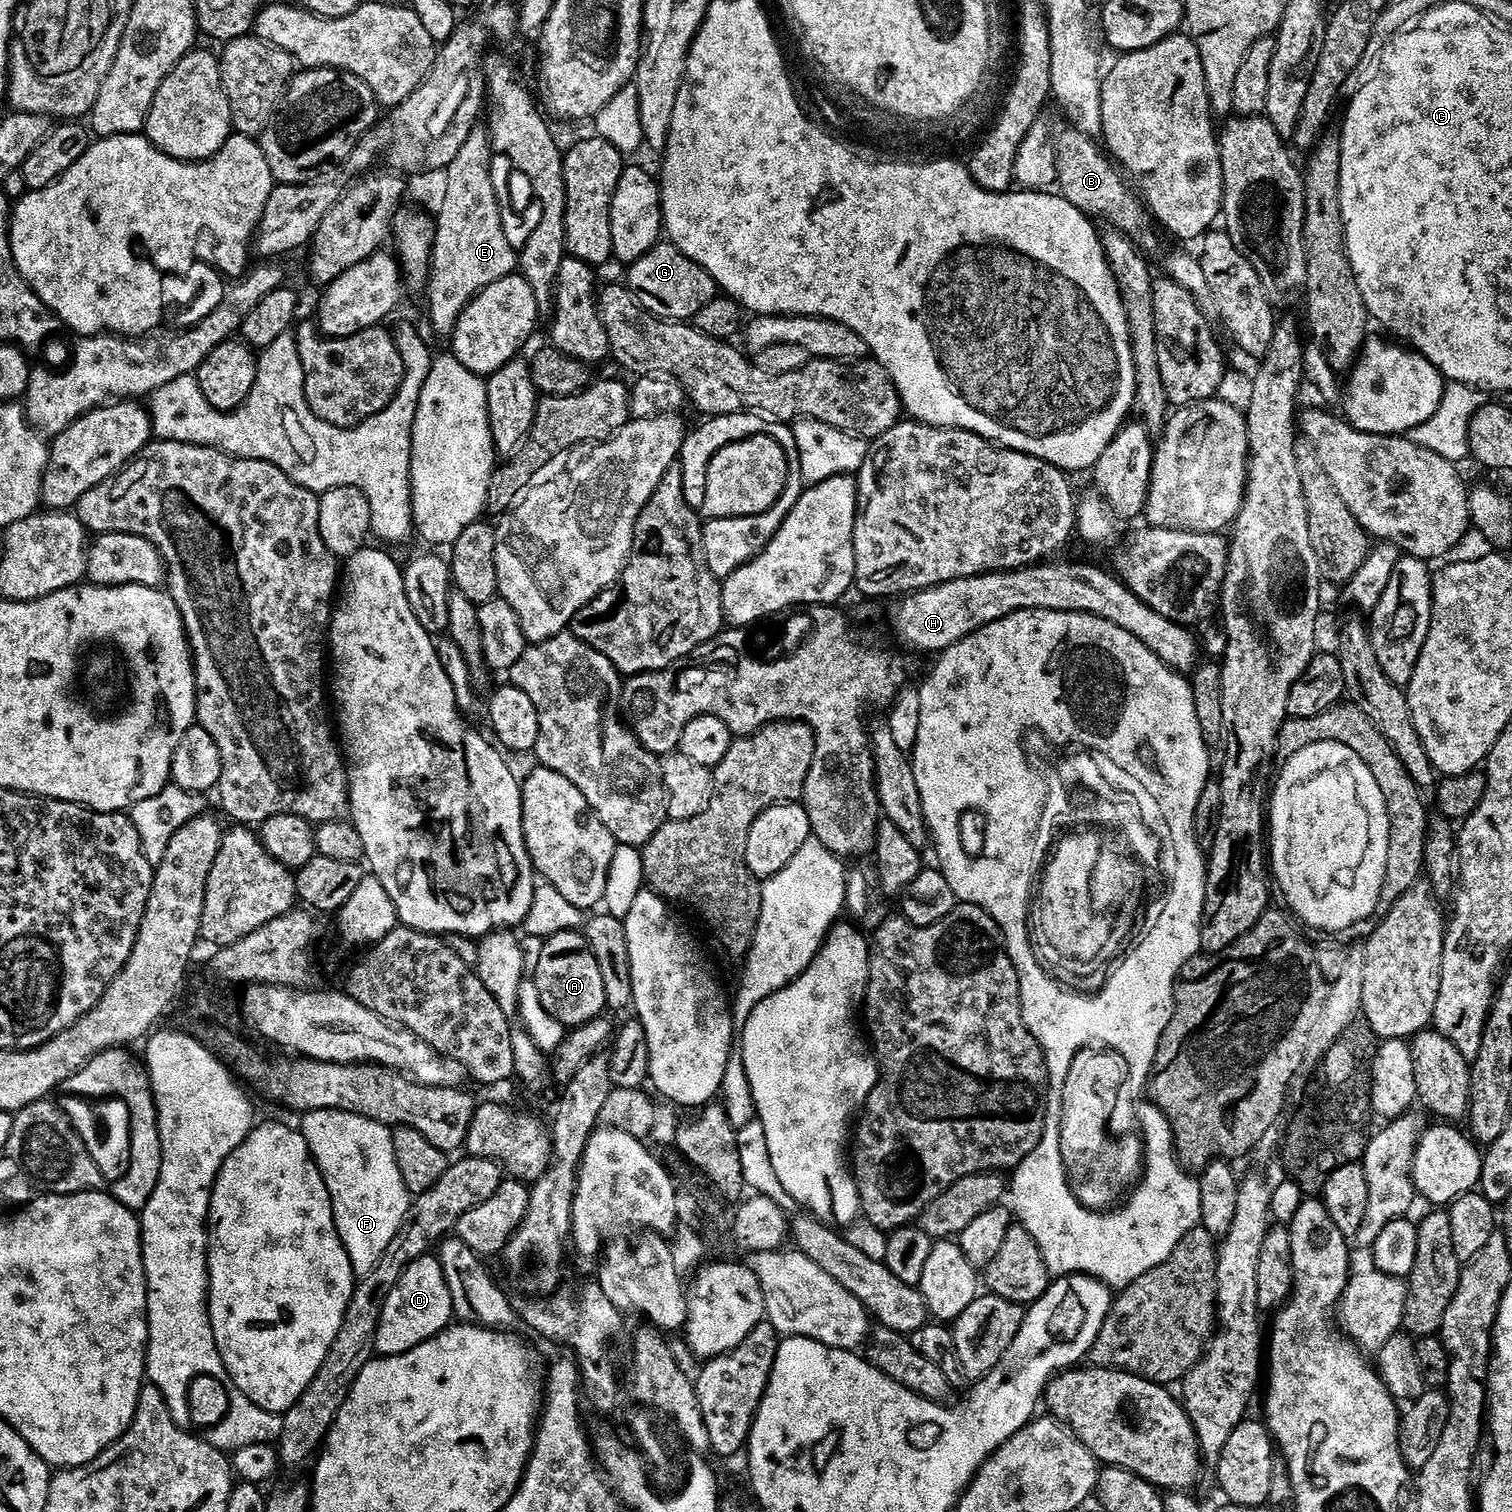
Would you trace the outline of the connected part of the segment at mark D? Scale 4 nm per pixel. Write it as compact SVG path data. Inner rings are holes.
M435 1255L422 1257L408 1267L402 1278L390 1290L382 1318L376 1331L376 1352L381 1357L401 1356L418 1347L422 1342L434 1338L453 1323L452 1299L442 1274L442 1266Z

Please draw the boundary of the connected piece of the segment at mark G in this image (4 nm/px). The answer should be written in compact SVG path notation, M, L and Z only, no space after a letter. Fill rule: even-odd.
M669 240L660 241L636 259L627 272L627 287L639 297L640 304L654 315L668 320L686 322L693 319L698 310L702 310L706 302L712 301L720 292L713 276L704 267L686 258Z

